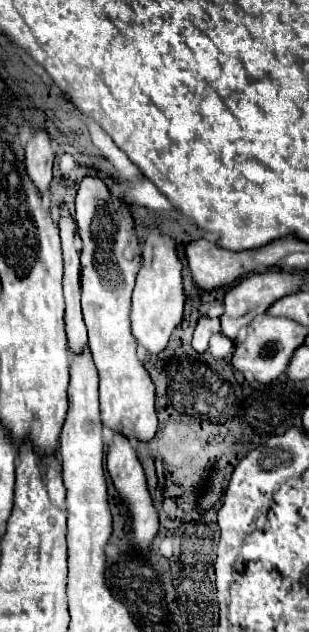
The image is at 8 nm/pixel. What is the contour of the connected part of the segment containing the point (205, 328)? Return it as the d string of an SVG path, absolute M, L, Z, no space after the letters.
M199 317L197 321L197 327L195 327L195 333L193 333L193 349L197 353L205 353L207 347L209 347L209 339L211 335L219 333L221 327L219 327L219 319L217 317Z

